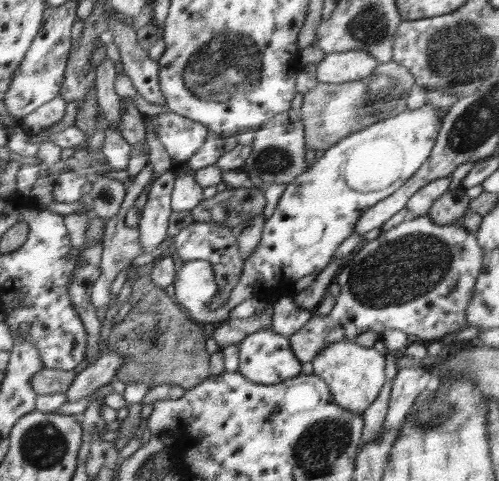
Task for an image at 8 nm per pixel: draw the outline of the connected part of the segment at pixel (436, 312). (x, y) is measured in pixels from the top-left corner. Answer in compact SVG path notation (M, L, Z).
M421 215L420 217L412 217L410 220L403 221L400 225L389 229L388 231L381 231L378 237L371 241L363 242L353 256L350 256L344 267L340 269L336 275L334 281L340 286L340 295L336 298L334 308L328 315L324 317L314 317L308 321L301 329L298 329L290 337L291 349L294 351L296 358L301 363L308 363L315 360L315 358L324 351L326 348L330 348L332 344L339 343L342 340L354 340L355 337L366 332L375 332L380 335L386 329L400 329L406 334L413 334L419 341L434 341L444 339L444 333L452 333L454 331L462 331L462 327L466 325L466 312L468 305L471 304L472 297L474 296L474 290L476 286L476 280L478 275L481 275L480 265L482 263L482 251L483 246L479 244L478 236L476 233L466 230L461 222L451 223L450 225L439 225L438 222L434 222L427 215Z

